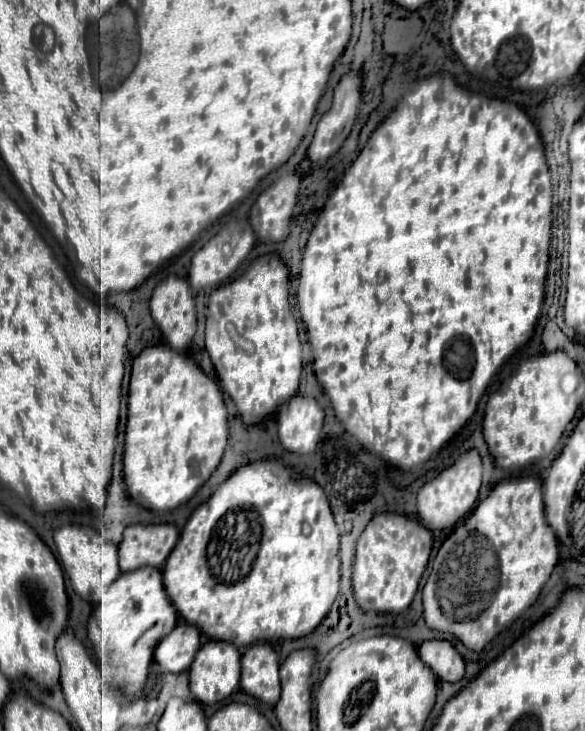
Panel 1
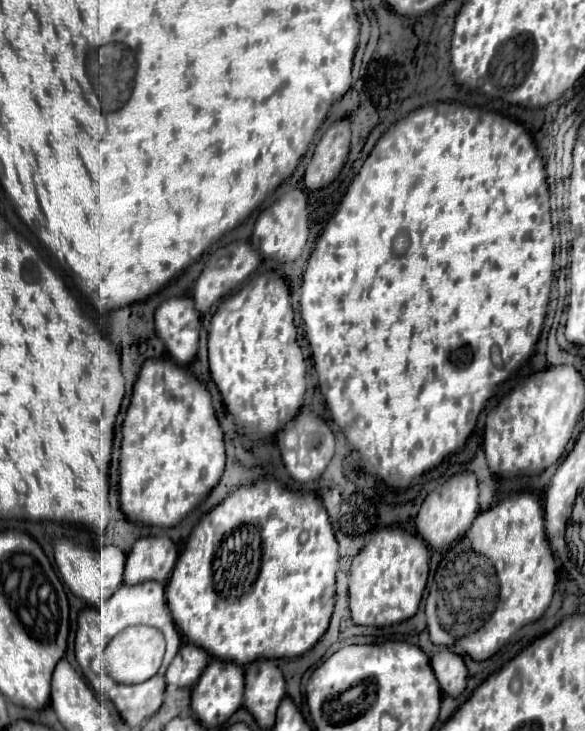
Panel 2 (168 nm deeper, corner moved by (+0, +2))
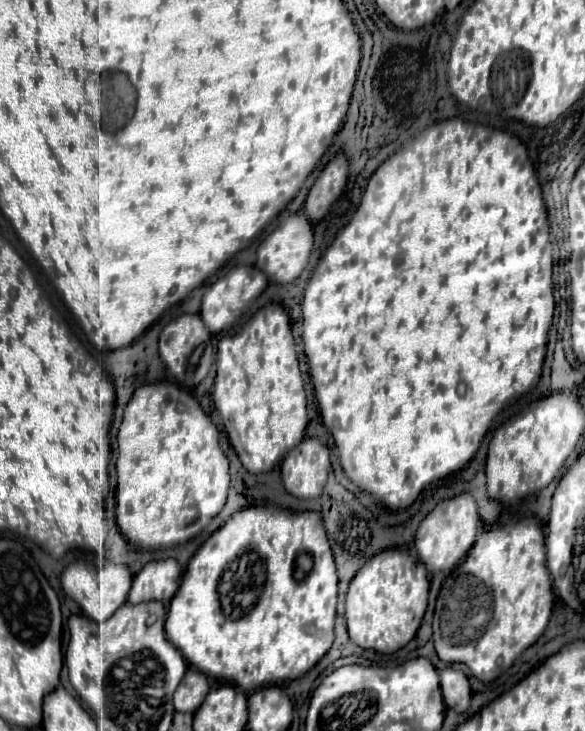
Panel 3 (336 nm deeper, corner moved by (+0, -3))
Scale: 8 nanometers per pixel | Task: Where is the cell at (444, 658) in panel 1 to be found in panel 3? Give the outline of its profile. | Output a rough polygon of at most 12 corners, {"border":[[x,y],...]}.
{"border":[[457,668],[441,672],[447,708],[465,712],[471,702],[467,676]]}

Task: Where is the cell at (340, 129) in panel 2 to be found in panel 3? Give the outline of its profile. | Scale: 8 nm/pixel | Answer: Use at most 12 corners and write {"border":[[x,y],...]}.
{"border":[[337,154],[309,190],[313,224],[329,214],[347,184],[347,158]]}

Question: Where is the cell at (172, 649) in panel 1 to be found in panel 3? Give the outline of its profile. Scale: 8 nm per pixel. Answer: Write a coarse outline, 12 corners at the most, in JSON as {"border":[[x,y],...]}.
{"border":[[189,668],[173,696],[175,710],[193,714],[209,692],[209,678]]}

